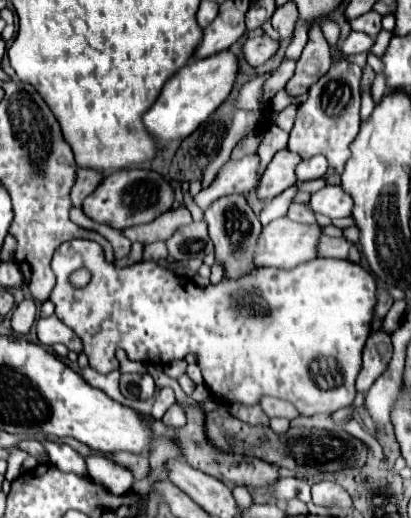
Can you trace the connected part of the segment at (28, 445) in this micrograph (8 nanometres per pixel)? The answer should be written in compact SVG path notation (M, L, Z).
M33 439L21 441L17 447L19 447L19 449L23 449L23 451L27 451L29 455L35 455L35 457L39 457L39 455L43 455L43 453L45 453L45 449L41 449L41 443L39 443L39 441L33 441Z

